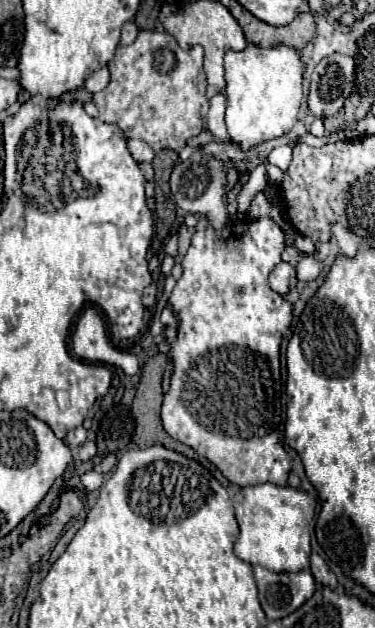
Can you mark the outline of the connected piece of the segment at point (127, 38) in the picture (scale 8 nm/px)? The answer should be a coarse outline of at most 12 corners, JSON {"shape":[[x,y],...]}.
{"shape":[[134,22],[122,28],[120,44],[128,46],[136,40],[138,28]]}

